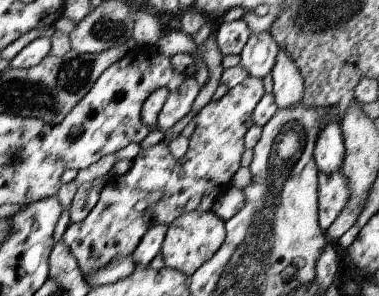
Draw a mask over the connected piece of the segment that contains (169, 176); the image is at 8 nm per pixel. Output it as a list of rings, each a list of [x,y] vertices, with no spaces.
[[[249,77],[238,83],[218,101],[212,101],[200,109],[194,118],[196,128],[189,137],[189,148],[183,158],[175,158],[168,145],[158,142],[148,149],[141,149],[132,160],[132,166],[124,175],[109,178],[100,193],[98,203],[80,223],[70,223],[63,233],[62,240],[80,267],[82,277],[88,273],[106,267],[108,263],[128,258],[154,226],[169,224],[180,215],[191,211],[208,212],[214,207],[218,198],[231,186],[232,177],[241,166],[245,148],[245,135],[253,126],[253,111],[264,97],[262,79]]]

